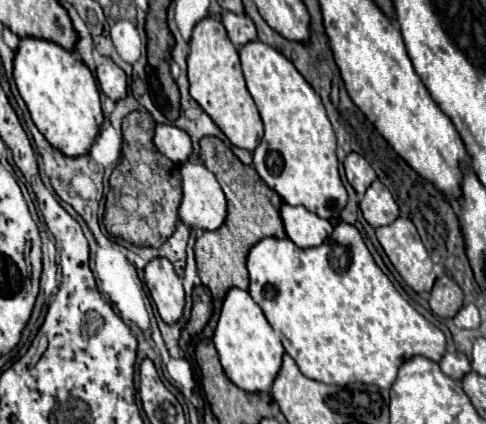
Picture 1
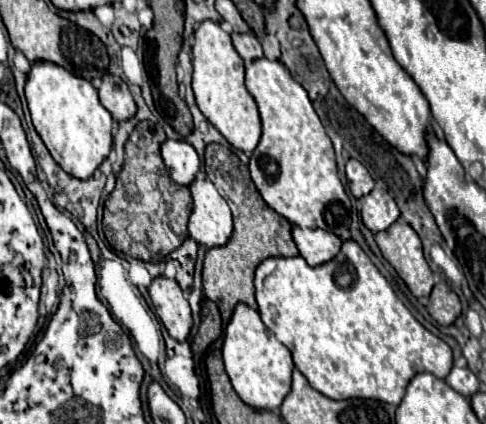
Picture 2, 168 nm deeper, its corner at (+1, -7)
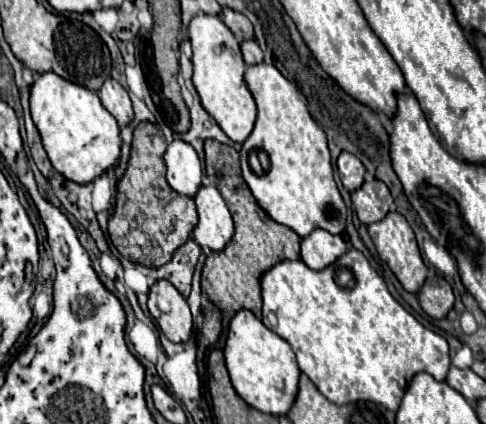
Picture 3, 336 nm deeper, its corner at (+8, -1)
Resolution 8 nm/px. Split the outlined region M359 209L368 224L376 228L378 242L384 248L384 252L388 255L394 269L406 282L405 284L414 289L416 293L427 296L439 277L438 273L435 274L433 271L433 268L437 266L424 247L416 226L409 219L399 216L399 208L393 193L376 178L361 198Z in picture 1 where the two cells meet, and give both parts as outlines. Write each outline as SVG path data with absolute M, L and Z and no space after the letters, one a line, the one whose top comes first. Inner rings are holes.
M376 178L360 200L363 218L373 228L390 225L399 217L399 208L393 193Z
M399 216L392 224L378 227L375 230L378 242L384 248L384 252L388 255L394 269L406 282L405 284L414 289L416 293L427 296L439 276L438 273L435 274L433 271L433 268L437 266L424 247L416 226L409 219Z

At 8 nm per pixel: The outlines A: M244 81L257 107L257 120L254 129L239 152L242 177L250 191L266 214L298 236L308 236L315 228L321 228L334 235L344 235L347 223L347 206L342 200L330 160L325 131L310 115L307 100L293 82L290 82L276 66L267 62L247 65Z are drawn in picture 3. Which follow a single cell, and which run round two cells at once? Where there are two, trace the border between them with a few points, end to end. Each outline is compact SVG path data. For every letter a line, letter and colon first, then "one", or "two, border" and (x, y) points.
A: one

